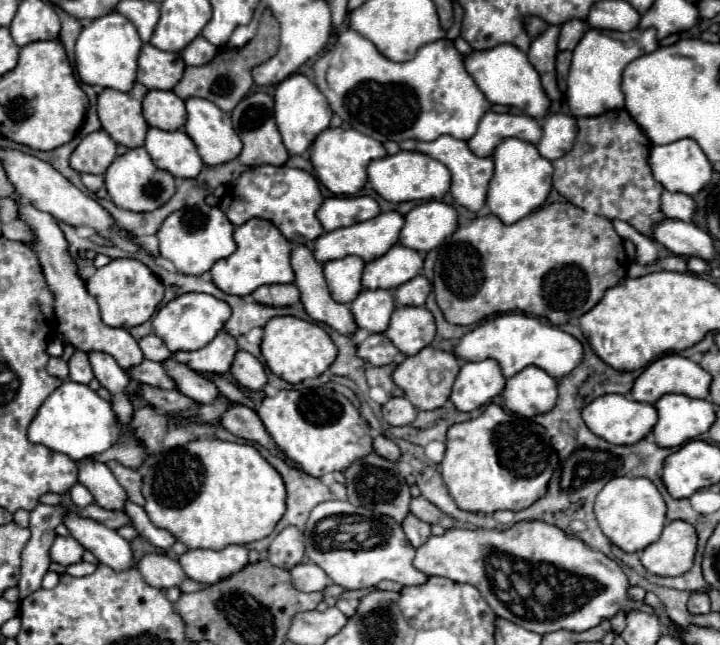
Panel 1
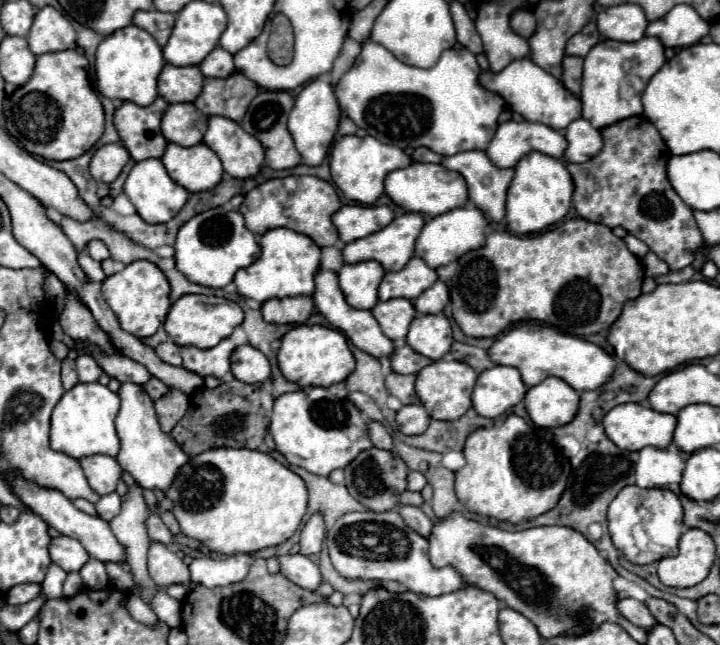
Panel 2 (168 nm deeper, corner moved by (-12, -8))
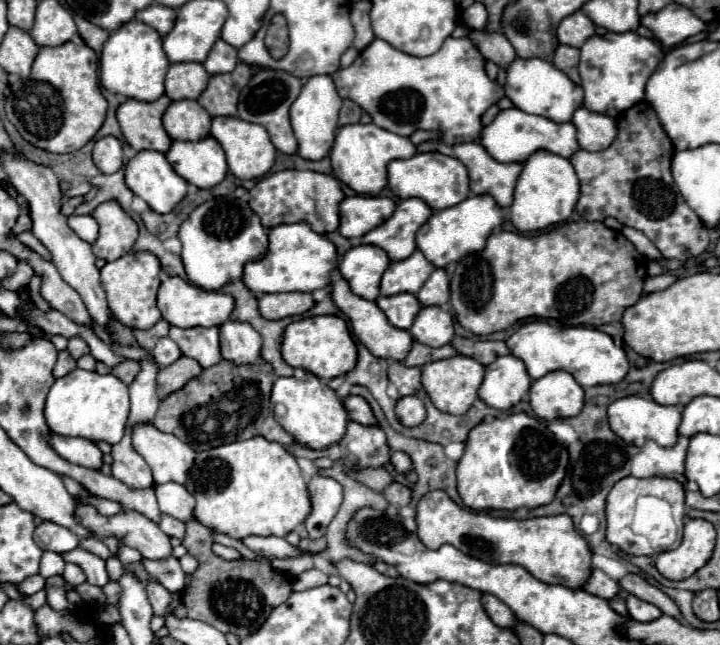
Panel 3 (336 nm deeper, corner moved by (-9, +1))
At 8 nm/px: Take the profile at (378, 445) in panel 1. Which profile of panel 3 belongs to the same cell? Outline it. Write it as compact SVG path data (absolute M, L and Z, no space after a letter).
M347 396L347 398L343 398L343 406L345 406L349 418L355 420L355 422L361 422L361 424L375 424L377 422L373 418L373 412L371 412L369 404L361 396Z

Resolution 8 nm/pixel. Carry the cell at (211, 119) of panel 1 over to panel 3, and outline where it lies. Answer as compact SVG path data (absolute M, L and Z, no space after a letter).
M213 118L211 124L211 136L217 138L217 142L221 142L221 148L227 154L227 162L229 162L229 170L241 178L241 180L253 180L253 178L261 178L265 176L273 164L275 164L275 156L277 150L267 134L267 130L259 124L251 124L245 122L241 118Z

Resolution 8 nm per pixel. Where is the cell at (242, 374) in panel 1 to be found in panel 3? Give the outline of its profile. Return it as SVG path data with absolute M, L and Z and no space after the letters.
M223 322L219 340L223 358L233 364L253 364L261 354L261 336L249 322Z

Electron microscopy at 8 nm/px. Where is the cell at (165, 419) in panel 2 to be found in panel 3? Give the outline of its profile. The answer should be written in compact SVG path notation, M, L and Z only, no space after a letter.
M181 356L177 362L163 366L157 376L159 398L169 396L173 390L181 390L181 386L185 386L185 382L189 382L189 378L199 376L201 370L203 368L199 366L199 362L189 356Z

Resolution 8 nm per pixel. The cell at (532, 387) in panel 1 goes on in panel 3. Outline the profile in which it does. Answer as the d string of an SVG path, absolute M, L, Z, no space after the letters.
M555 370L531 384L529 404L543 420L571 418L581 412L583 396L585 390L569 372Z

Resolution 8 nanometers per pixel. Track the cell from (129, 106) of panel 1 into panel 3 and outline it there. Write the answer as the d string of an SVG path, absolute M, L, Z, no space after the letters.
M161 96L157 102L139 102L127 100L117 110L117 120L121 124L121 132L131 148L139 150L157 150L167 152L171 146L171 138L165 132L161 118L171 100Z

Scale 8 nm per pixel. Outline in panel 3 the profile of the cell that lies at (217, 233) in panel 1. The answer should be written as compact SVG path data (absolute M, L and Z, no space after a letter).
M213 198L197 206L181 224L179 238L183 242L181 258L187 278L203 290L221 290L225 284L239 280L243 266L267 252L267 232L259 216L245 200L237 198Z

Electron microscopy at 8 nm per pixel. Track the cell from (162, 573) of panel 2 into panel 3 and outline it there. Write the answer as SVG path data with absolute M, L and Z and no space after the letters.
M75 496L75 518L81 522L81 526L85 526L87 530L91 530L97 538L117 538L121 544L137 550L143 558L149 560L161 560L171 556L171 544L169 544L169 536L149 518L145 518L143 514L139 514L137 510L121 510L115 516L103 516L93 504L87 502L87 498L79 498Z

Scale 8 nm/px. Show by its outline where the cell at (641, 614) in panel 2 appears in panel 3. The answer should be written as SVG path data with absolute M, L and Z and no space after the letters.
M593 568L591 574L589 574L589 580L587 580L587 584L585 584L585 590L587 590L589 594L601 596L601 598L605 598L605 600L611 600L621 588L619 588L617 582L611 580L605 572Z

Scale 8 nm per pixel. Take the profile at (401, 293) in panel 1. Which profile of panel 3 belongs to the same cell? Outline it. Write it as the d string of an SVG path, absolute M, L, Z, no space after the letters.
M437 268L425 286L417 292L417 298L423 306L441 306L449 300L449 278L443 268Z

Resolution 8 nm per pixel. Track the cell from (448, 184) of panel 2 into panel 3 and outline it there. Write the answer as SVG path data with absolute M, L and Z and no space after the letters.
M425 152L415 154L413 158L407 160L393 160L389 162L387 170L389 170L389 188L401 200L421 198L433 210L443 210L455 206L457 202L463 202L469 196L467 168L457 158L445 156L441 152Z

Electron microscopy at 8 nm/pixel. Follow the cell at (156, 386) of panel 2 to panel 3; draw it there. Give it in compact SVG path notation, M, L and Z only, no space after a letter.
M123 360L121 364L117 364L117 366L111 368L111 374L117 376L117 378L121 378L125 384L131 384L133 378L137 376L137 370L139 370L139 364L135 360Z

